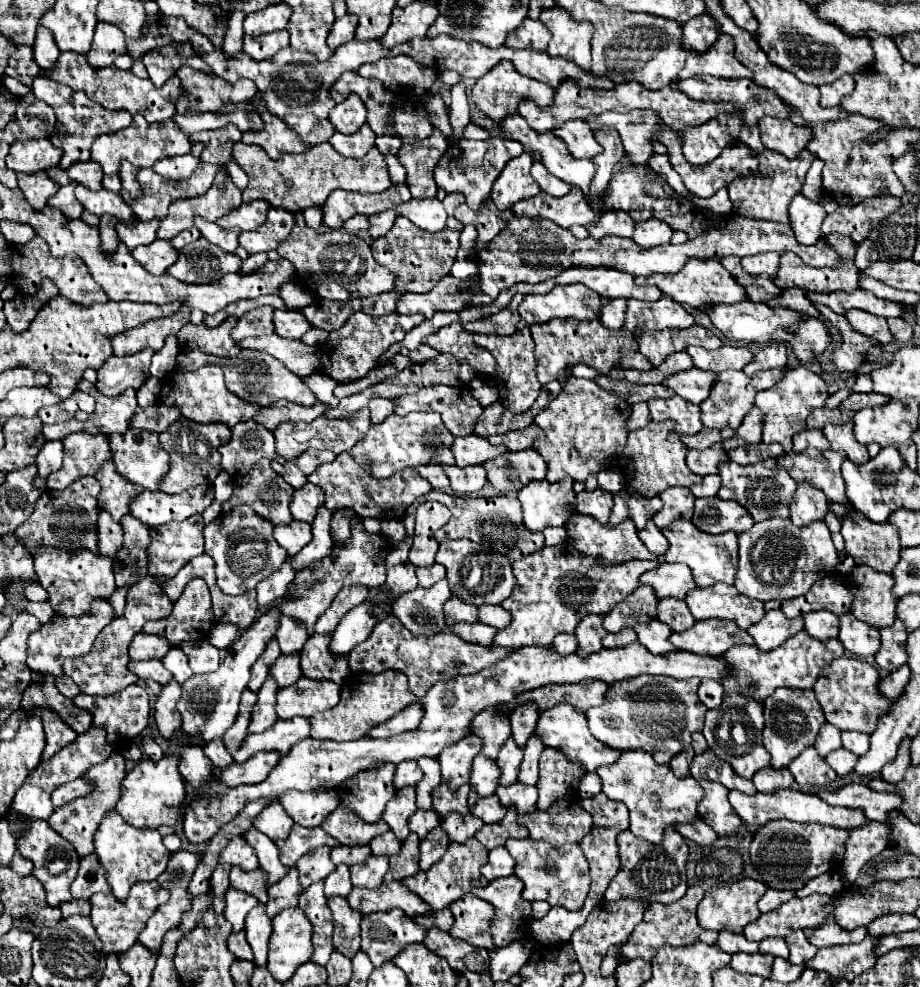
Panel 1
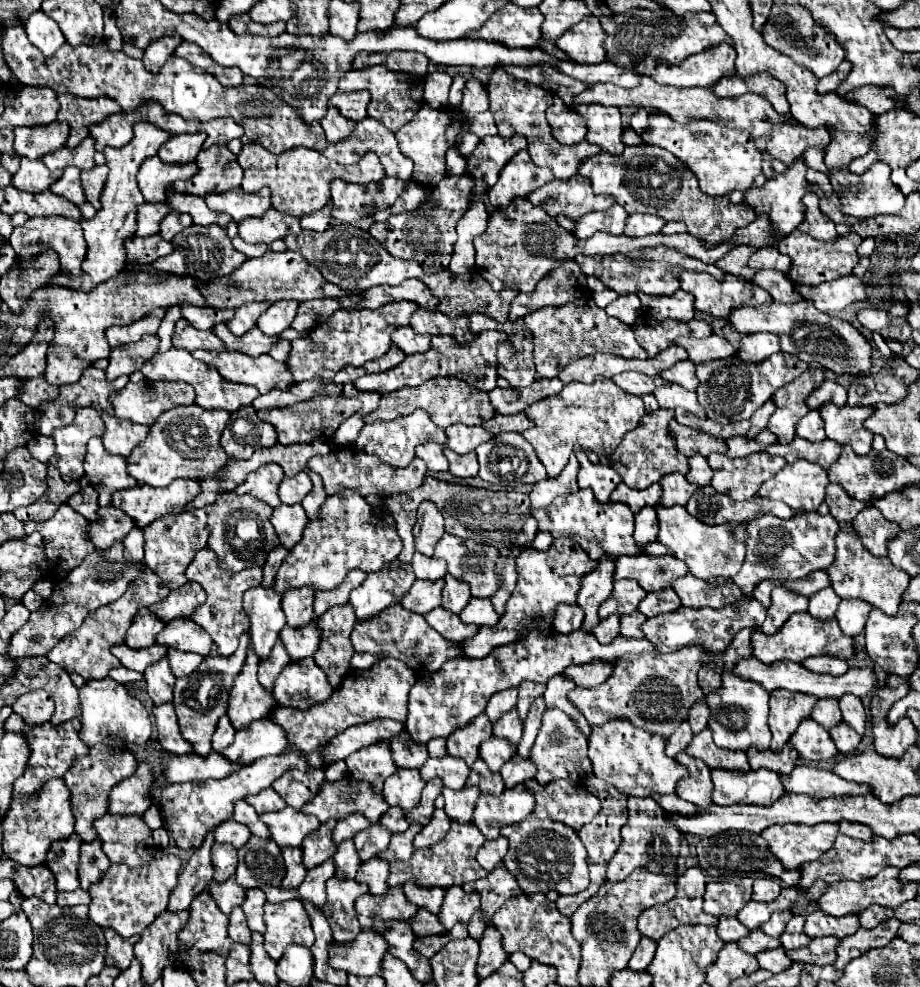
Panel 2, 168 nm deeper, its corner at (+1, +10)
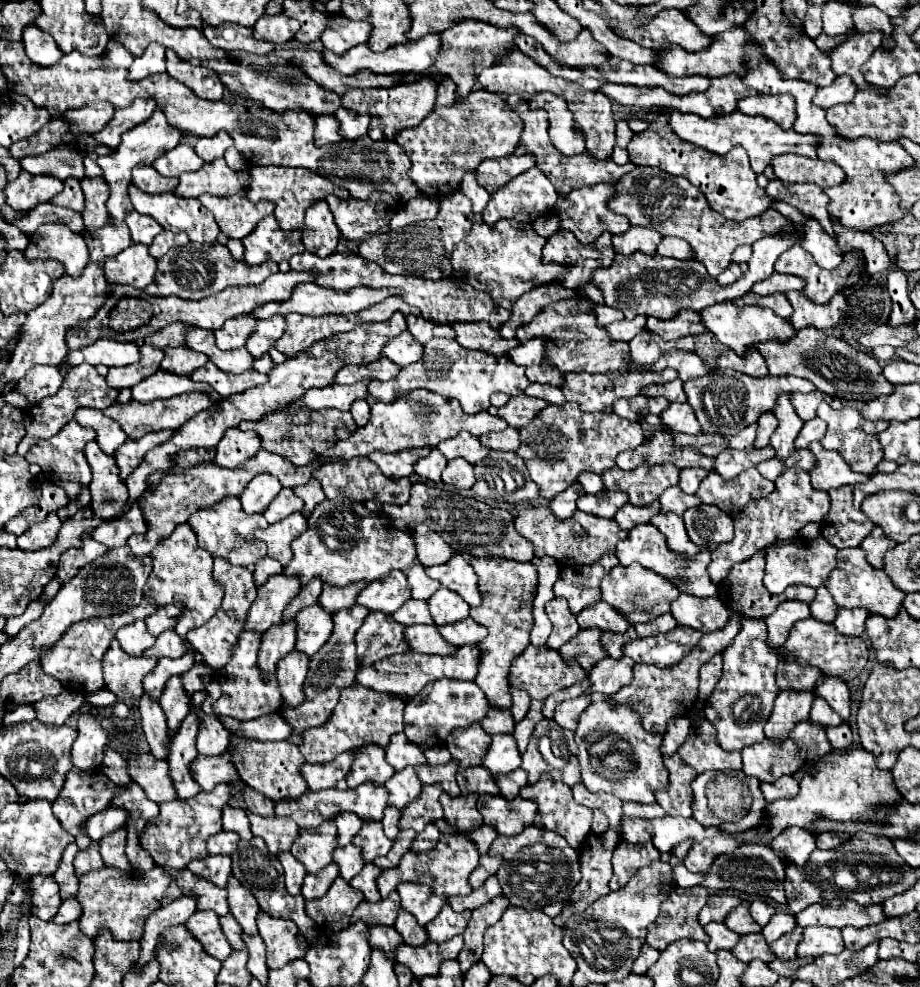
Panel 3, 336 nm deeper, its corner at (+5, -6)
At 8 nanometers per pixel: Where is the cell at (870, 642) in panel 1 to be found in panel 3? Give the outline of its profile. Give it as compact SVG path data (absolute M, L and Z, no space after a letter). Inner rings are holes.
M839 608L837 610L837 618L833 622L833 626L837 628L839 634L843 636L861 636L865 630L865 620L867 620L867 612L861 608Z

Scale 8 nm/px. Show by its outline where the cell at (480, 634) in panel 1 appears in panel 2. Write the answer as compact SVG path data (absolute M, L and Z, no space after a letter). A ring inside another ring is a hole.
M441 606L435 608L433 612L425 614L425 620L429 622L429 626L433 630L437 630L441 636L445 636L451 642L463 642L463 640L475 636L475 632L479 630L473 624L463 624L457 614L449 612L449 610L441 608Z

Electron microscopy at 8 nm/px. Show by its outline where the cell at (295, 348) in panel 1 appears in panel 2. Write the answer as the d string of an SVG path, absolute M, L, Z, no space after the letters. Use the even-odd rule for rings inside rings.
M215 324L213 332L223 340L227 350L233 352L245 352L247 356L261 356L271 350L271 346L279 340L277 336L265 336L259 328L253 328L245 332L243 336L233 336L225 324Z

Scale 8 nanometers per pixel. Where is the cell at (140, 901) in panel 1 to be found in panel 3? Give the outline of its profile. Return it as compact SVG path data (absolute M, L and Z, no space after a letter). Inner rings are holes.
M101 868L97 872L89 872L79 882L77 900L83 906L83 916L79 918L79 928L85 936L95 938L103 930L109 930L115 940L141 940L145 920L157 908L161 908L165 890L173 882L173 874L167 868L151 868L149 872L131 870L117 872L117 868Z

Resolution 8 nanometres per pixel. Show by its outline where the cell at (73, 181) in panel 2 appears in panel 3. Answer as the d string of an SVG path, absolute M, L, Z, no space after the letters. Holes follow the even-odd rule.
M69 178L69 180L65 180L63 184L65 184L63 192L57 194L57 196L51 200L51 204L65 206L65 208L71 208L71 210L75 210L75 212L83 212L85 200L83 200L83 192L81 192L79 182L77 182L75 178Z

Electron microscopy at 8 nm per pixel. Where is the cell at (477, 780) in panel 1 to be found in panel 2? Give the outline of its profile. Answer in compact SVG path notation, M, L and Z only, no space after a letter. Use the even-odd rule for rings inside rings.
M491 736L489 740L485 740L485 744L481 744L481 750L479 750L481 754L479 756L485 760L485 764L489 766L491 772L499 772L499 768L507 760L511 760L513 754L517 754L515 750L517 748L513 748L509 744L509 740L501 740L497 736Z

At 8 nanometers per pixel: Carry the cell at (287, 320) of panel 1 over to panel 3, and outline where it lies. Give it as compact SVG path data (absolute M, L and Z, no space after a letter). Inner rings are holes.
M273 316L269 320L257 320L257 330L253 336L249 336L249 340L245 344L247 350L255 358L267 354L267 350L271 346L275 346L275 342L283 336L285 328L287 328L287 322L283 316Z

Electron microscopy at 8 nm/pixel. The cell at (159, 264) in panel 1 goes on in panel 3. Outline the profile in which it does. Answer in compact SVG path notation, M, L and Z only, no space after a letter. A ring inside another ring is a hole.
M131 244L113 260L105 260L105 278L109 284L131 284L147 288L157 272L157 260L149 254L145 244Z

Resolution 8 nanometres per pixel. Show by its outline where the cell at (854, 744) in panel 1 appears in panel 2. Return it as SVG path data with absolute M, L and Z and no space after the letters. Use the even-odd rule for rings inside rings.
M841 696L839 698L843 722L847 722L857 734L865 734L865 708L861 704L861 698L857 696Z

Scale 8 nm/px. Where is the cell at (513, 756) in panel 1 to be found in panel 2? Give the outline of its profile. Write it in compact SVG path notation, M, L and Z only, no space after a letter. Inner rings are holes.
M513 708L513 712L501 716L501 720L497 720L497 724L493 724L493 734L501 736L501 738L507 738L513 746L517 746L519 740L521 740L521 732L523 732L521 724L523 722L519 720L517 710Z

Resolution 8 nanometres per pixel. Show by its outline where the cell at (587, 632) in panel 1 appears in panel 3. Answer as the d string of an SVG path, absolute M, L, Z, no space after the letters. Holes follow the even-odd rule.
M603 556L589 568L563 568L561 580L555 582L555 596L565 598L573 614L585 610L589 604L601 600L601 580L617 566L617 556Z

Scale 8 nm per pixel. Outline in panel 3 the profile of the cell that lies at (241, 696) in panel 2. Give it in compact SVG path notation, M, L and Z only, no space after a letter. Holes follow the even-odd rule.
M243 632L229 664L217 672L217 680L221 682L221 698L213 704L213 710L221 716L233 716L239 720L255 720L267 714L273 714L281 708L281 694L277 692L277 680L273 676L261 676L257 672L257 652L259 652L261 636L257 632Z

